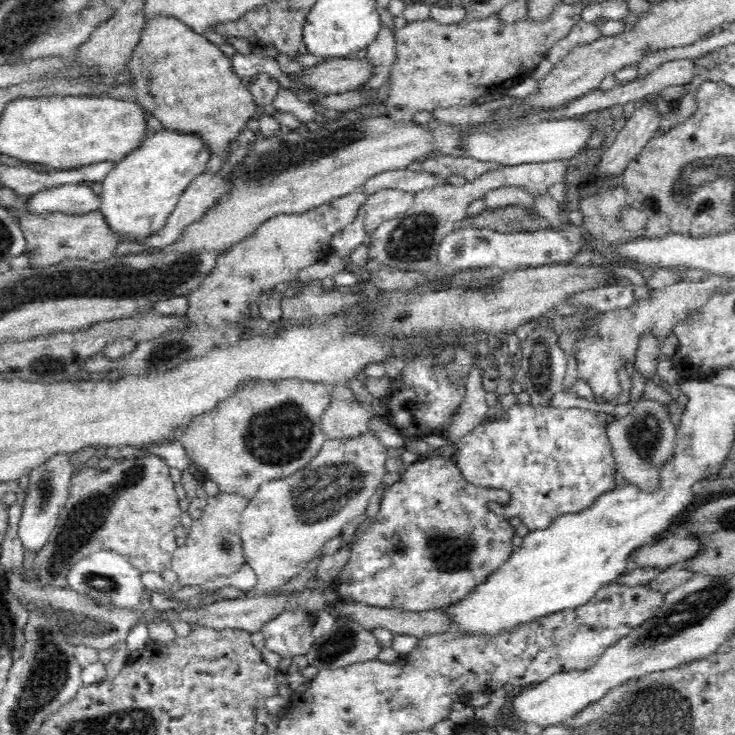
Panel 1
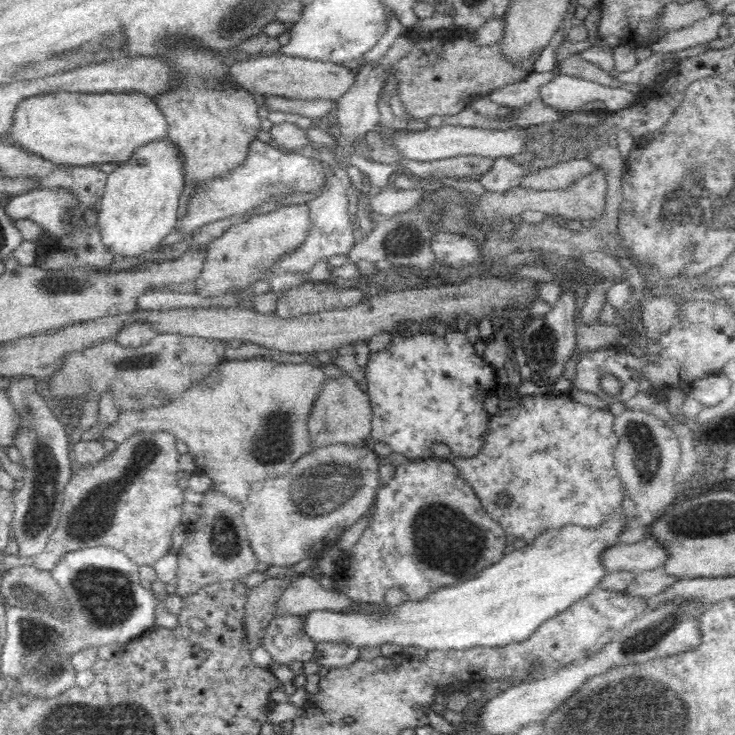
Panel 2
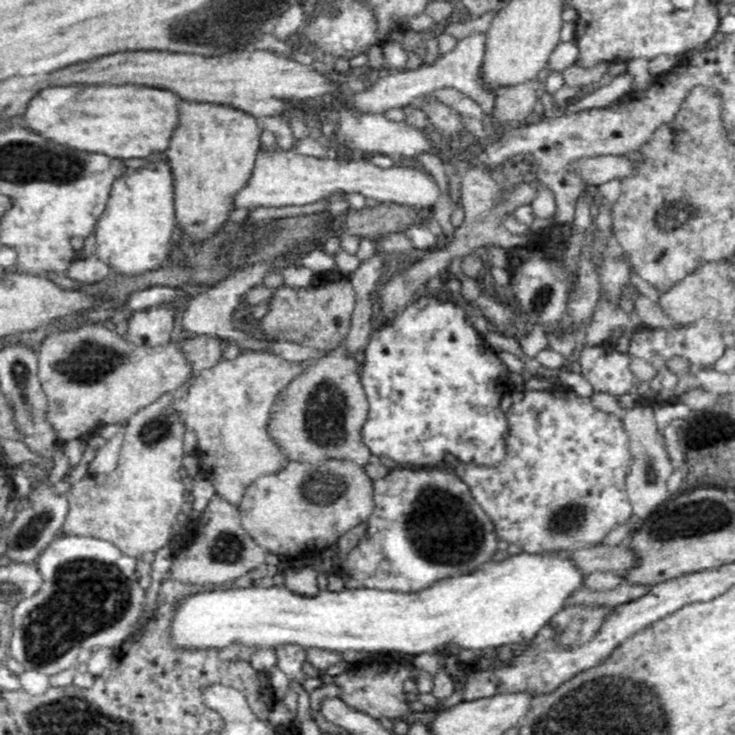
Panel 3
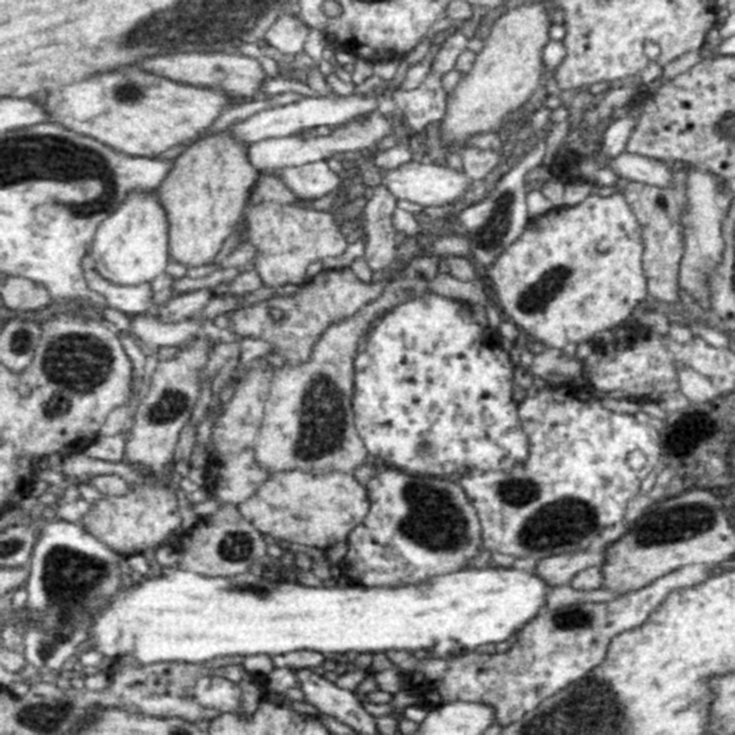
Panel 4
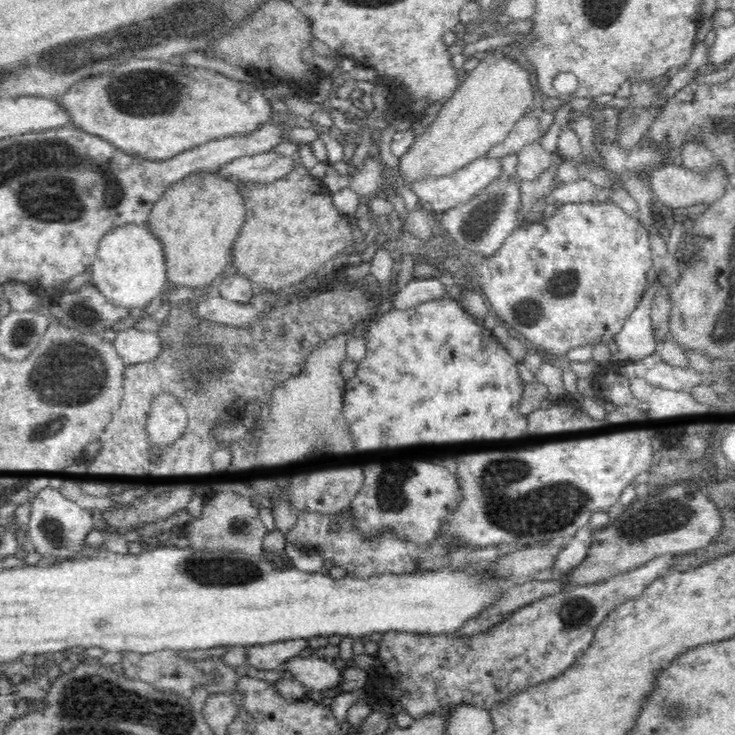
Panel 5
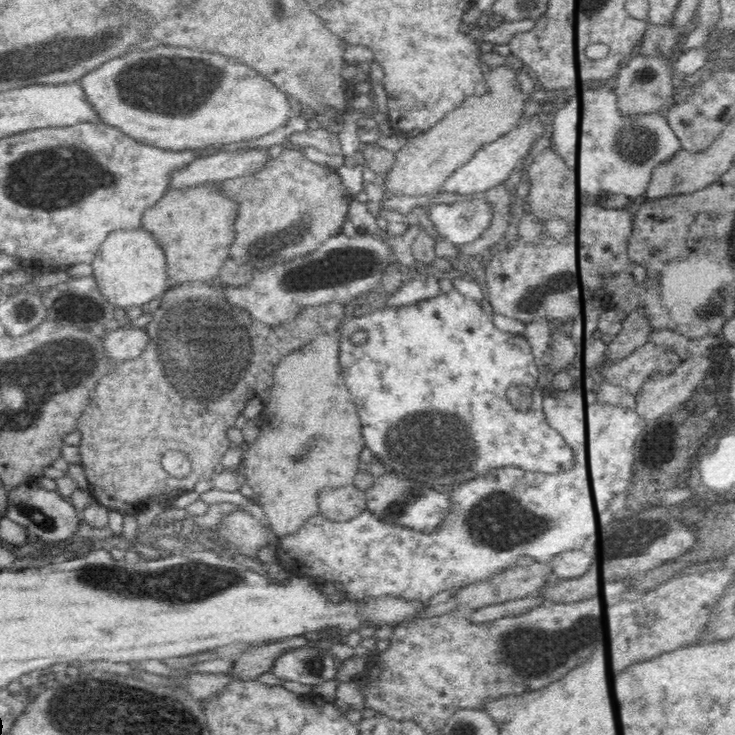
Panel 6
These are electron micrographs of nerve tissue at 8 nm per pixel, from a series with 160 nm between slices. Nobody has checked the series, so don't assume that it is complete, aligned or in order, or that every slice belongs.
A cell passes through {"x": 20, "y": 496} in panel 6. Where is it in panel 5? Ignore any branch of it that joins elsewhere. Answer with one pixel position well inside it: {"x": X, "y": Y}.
{"x": 58, "y": 528}

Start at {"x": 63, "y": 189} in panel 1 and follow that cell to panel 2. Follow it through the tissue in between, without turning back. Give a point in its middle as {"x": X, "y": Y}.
{"x": 47, "y": 207}

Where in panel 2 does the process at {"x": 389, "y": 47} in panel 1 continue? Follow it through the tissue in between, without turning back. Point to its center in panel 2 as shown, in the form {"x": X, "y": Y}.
{"x": 357, "y": 112}

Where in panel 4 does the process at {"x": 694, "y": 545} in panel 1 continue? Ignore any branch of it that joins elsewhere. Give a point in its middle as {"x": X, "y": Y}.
{"x": 559, "y": 570}

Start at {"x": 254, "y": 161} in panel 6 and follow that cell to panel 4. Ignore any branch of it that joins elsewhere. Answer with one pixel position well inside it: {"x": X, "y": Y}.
{"x": 291, "y": 151}

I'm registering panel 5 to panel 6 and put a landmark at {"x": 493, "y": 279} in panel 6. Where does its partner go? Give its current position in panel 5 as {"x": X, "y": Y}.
{"x": 489, "y": 283}

